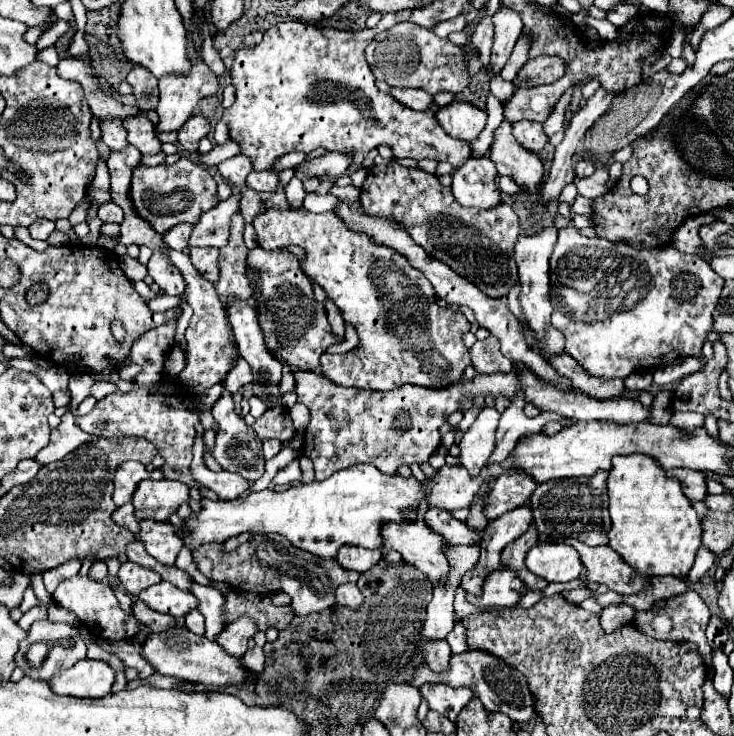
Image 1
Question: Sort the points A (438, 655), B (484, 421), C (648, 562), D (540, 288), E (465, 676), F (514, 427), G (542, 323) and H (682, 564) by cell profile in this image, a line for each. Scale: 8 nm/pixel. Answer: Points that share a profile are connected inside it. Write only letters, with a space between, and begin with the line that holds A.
A
B
C H
D G
E
F

